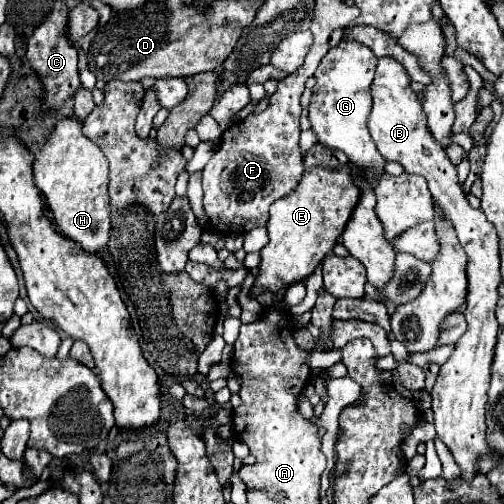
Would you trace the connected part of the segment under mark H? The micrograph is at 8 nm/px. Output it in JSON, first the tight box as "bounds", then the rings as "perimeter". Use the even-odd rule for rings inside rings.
{"bounds":[35,119,111,253],"perimeter":[[[63,119],[57,123],[47,145],[35,159],[35,185],[43,193],[57,229],[75,241],[85,253],[99,253],[111,235],[111,211],[107,197],[107,159],[99,147],[81,133],[81,121]]]}

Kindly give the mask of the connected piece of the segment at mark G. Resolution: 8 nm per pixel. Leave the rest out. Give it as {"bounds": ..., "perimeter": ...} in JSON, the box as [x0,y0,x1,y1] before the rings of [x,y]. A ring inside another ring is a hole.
{"bounds":[309,41,385,187],"perimeter":[[[341,41],[337,47],[329,49],[321,59],[315,77],[317,85],[313,87],[311,105],[309,105],[309,121],[311,129],[317,133],[319,141],[331,149],[343,151],[353,165],[357,165],[371,187],[379,183],[383,177],[385,159],[377,151],[377,145],[371,141],[367,129],[367,117],[373,105],[371,83],[377,67],[375,53],[357,41]]]}

